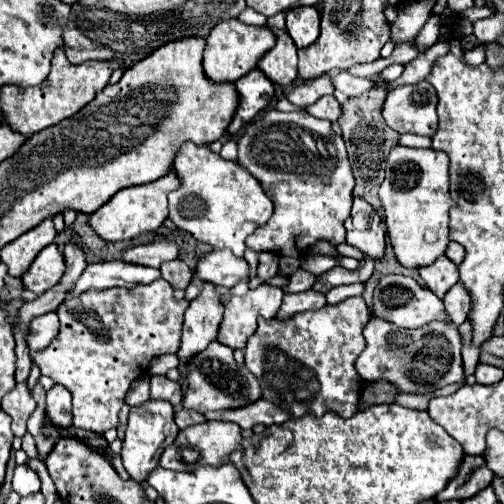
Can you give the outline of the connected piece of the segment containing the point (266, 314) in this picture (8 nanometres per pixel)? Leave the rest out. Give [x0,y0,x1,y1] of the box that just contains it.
[217,284,283,350]

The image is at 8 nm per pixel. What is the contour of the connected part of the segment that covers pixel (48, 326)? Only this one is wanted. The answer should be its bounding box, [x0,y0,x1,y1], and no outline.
[25,312,59,350]

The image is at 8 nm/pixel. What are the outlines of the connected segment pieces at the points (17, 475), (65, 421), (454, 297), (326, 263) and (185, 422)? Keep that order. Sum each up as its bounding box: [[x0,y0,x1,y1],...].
[[11,465,41,496],[47,384,71,428],[443,284,469,324],[301,256,339,276],[175,408,207,430]]

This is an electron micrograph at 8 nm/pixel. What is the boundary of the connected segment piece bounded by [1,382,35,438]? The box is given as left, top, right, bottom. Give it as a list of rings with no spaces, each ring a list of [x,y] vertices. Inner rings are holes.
[[[17,384],[17,388],[13,388],[1,402],[1,408],[13,418],[11,430],[15,436],[23,436],[27,432],[25,422],[31,416],[31,412],[35,410],[35,400],[27,390],[27,384]]]

